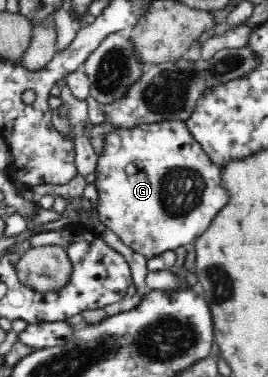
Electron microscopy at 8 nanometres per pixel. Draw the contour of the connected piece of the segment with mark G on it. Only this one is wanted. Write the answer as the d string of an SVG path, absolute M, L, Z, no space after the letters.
M167 120L142 123L129 129L115 128L105 137L95 172L98 201L89 211L89 217L101 221L123 244L142 254L145 259L195 241L212 225L217 213L231 201L221 167L215 165L202 145L194 140L184 121Z

